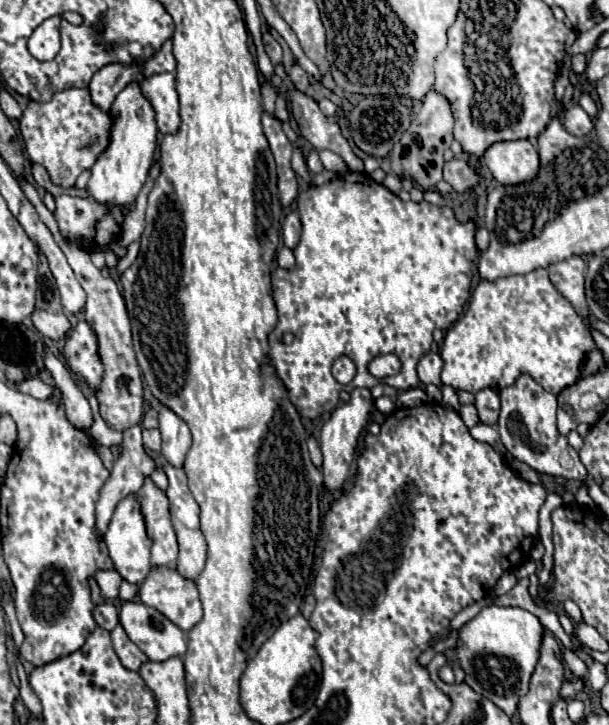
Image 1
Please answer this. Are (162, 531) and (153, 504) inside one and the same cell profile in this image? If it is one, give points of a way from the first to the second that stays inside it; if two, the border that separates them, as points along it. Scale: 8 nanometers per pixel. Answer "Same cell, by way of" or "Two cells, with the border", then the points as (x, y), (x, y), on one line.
Same cell, by way of (150, 520)

